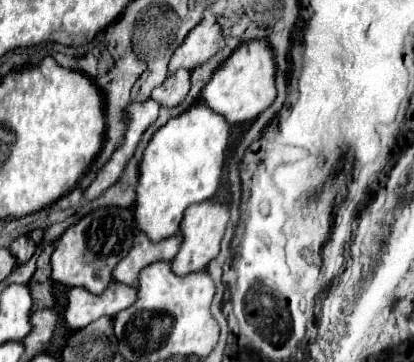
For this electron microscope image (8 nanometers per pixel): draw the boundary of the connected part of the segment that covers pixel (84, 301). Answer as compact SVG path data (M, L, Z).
M111 282L103 294L91 294L87 288L71 288L69 304L65 310L65 322L71 330L81 330L101 316L113 318L119 310L125 310L135 302L137 288L123 286L123 282Z

